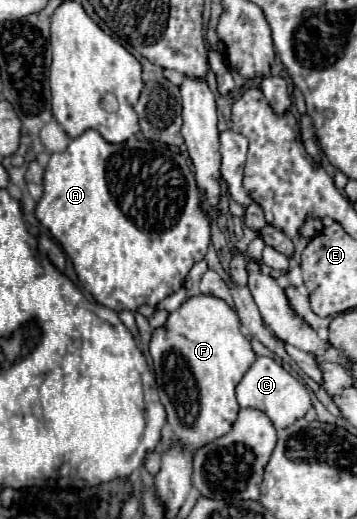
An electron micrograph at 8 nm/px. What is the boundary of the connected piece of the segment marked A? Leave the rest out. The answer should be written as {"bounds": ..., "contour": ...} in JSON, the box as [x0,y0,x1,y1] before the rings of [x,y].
{"bounds":[35,129,211,311],"contour":[[[89,129],[83,135],[71,139],[69,147],[63,153],[53,153],[51,155],[49,165],[45,169],[45,177],[43,177],[43,187],[45,187],[45,193],[43,193],[41,201],[37,203],[35,217],[61,243],[61,247],[65,249],[65,253],[73,261],[73,267],[75,267],[75,271],[79,275],[79,281],[81,281],[83,289],[87,289],[95,297],[97,303],[101,303],[101,305],[105,305],[105,307],[109,307],[113,311],[137,311],[137,307],[141,307],[141,305],[155,307],[161,299],[165,299],[167,295],[171,295],[171,293],[175,293],[175,291],[179,291],[183,287],[189,269],[197,261],[201,261],[205,257],[205,253],[207,253],[207,247],[209,247],[209,241],[211,241],[209,219],[199,207],[201,193],[199,193],[197,185],[195,185],[195,175],[189,169],[187,159],[181,153],[177,153],[175,149],[167,147],[167,145],[151,143],[151,141],[139,141],[135,137],[131,137],[125,143],[115,145],[115,143],[107,143],[97,131]]]}

